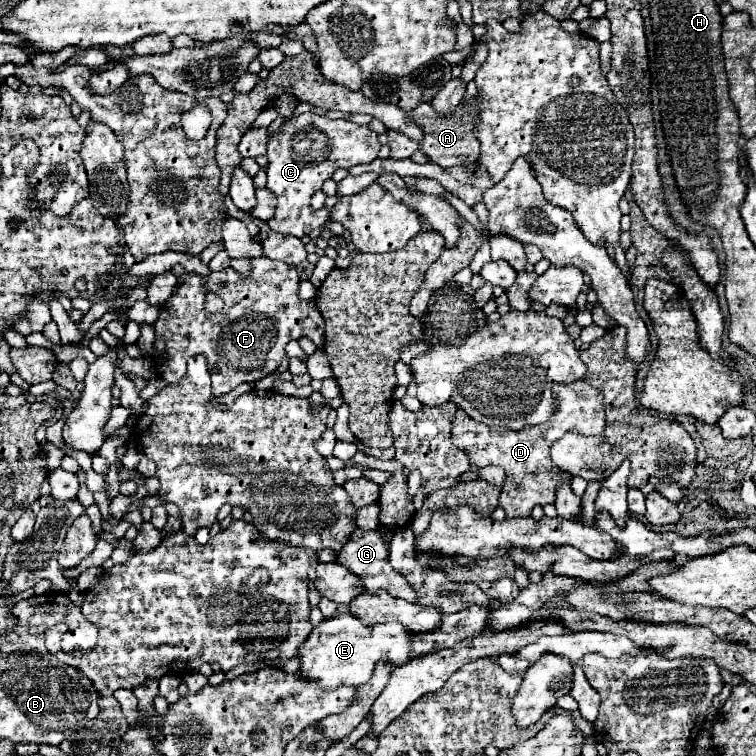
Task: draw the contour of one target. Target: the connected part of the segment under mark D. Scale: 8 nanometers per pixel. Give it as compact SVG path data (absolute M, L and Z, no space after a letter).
M584 379L572 383L572 387L560 387L558 403L554 415L540 425L526 427L522 431L510 431L502 427L488 427L484 423L474 421L466 415L464 409L456 411L454 417L454 433L452 441L456 447L470 453L470 461L476 467L486 465L500 465L506 471L504 491L500 495L500 507L506 511L506 517L528 517L534 505L554 503L556 479L550 475L552 459L550 459L550 445L558 441L564 433L584 433L584 435L600 435L606 427L604 421L604 407L602 407L602 393L600 389L588 385Z

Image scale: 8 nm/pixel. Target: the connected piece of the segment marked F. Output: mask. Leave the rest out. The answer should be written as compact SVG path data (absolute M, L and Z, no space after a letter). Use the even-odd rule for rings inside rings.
M268 257L252 259L252 271L246 277L232 267L212 271L206 279L196 273L186 273L184 283L174 287L154 323L156 341L152 357L158 375L168 385L178 383L184 377L186 361L194 355L204 355L218 397L226 395L240 383L254 383L276 373L290 339L308 335L318 347L322 347L324 319L314 301L304 303L298 299L298 285L300 277L294 265ZM206 291L214 291L224 299L224 309L220 313L210 315L204 311Z

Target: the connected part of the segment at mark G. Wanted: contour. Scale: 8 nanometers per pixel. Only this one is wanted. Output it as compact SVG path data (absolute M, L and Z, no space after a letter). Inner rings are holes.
M354 527L354 531L350 533L346 545L338 551L338 559L344 567L348 567L354 575L360 575L366 591L370 593L376 593L376 591L386 591L388 595L396 597L396 599L404 599L404 601L410 601L410 603L416 603L420 597L418 597L418 591L408 583L406 575L398 573L392 569L390 565L390 549L388 549L388 543L382 539L382 533L378 529L374 531L366 531L362 527Z

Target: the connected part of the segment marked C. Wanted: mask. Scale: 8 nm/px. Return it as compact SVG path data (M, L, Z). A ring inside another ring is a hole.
M316 113L292 115L268 137L268 183L266 187L276 195L278 205L274 217L268 221L272 231L302 237L306 229L318 229L328 221L326 215L316 213L310 205L312 195L322 189L322 183L334 175L338 167L350 169L358 163L372 163L378 157L378 135L368 125L356 125L346 119L326 119Z

